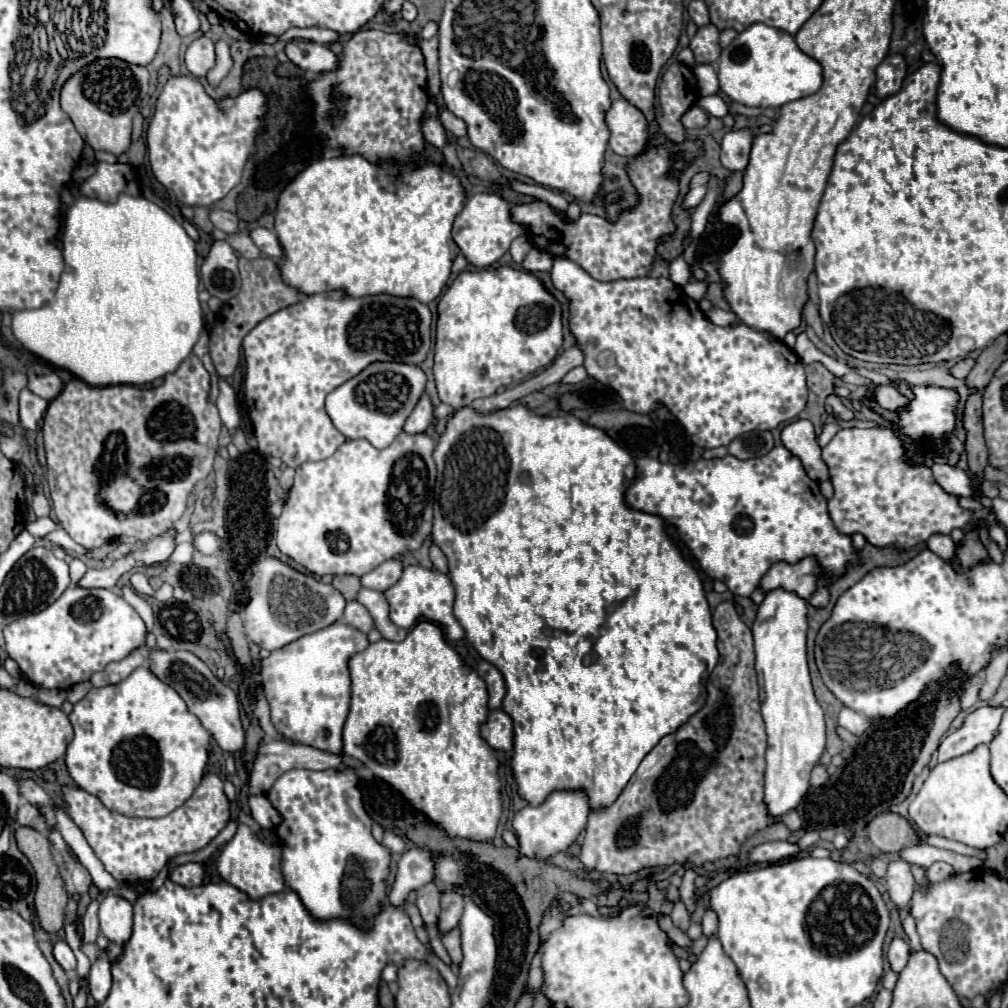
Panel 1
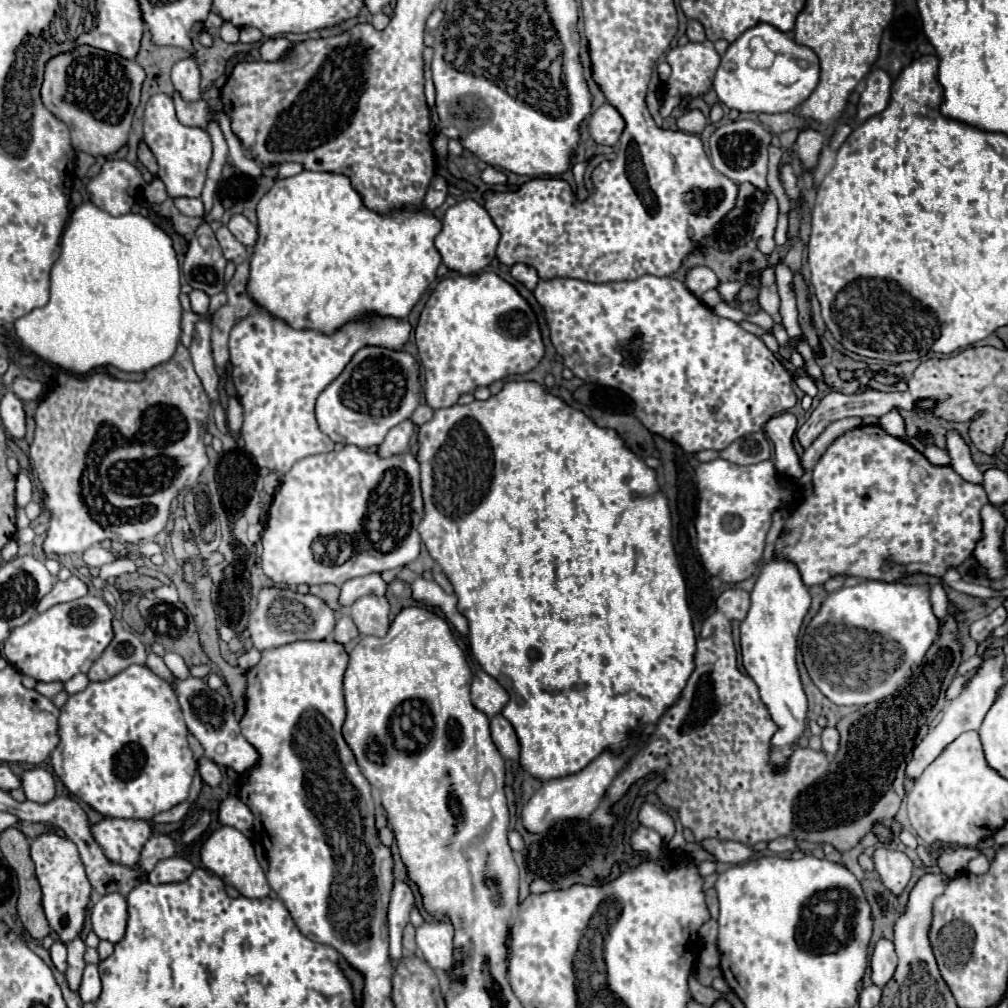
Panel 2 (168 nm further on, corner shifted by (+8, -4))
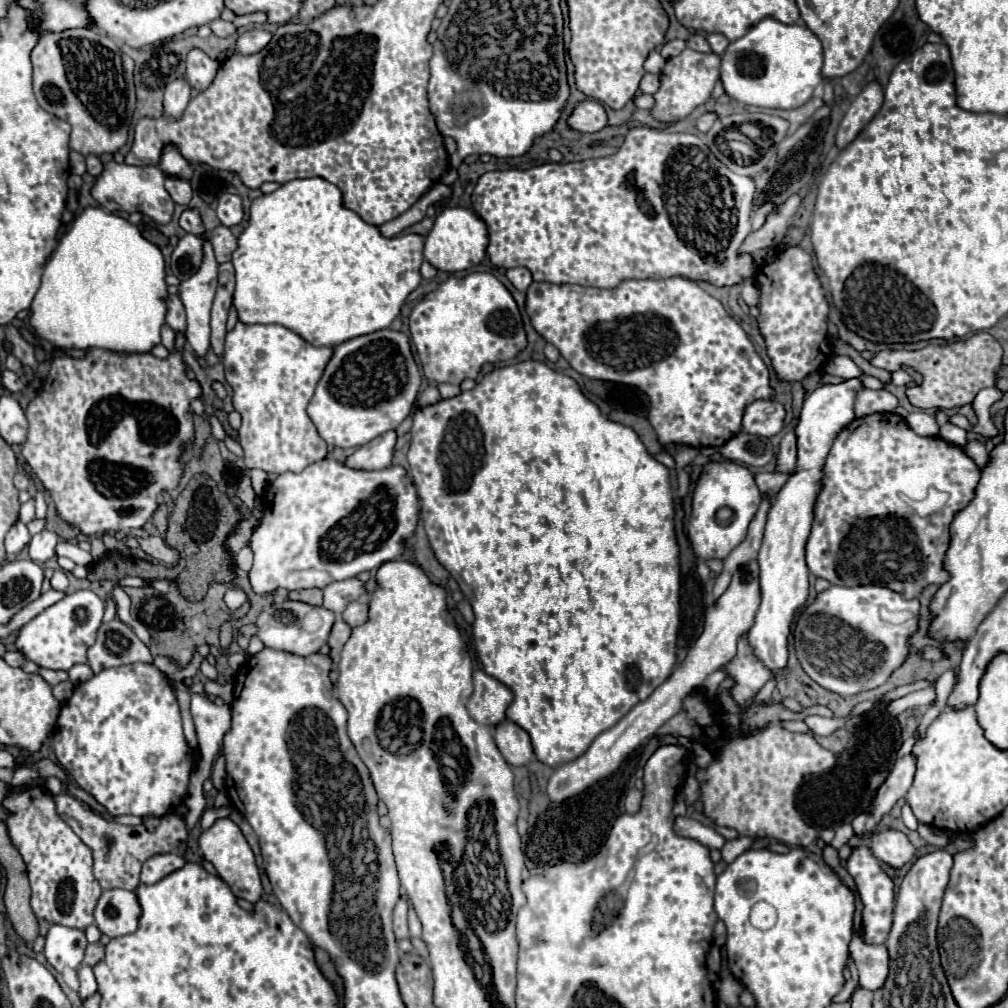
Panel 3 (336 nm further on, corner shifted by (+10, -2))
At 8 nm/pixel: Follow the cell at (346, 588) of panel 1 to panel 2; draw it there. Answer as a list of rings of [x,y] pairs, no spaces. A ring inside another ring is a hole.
[[[313,585],[313,587],[309,587],[309,593],[323,599],[333,611],[341,611],[341,605],[337,603],[337,597],[339,597],[337,585]]]

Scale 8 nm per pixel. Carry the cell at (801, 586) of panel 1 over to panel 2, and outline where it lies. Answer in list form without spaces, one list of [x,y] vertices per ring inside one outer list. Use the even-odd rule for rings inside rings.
[[[863,425],[857,429],[847,431],[845,435],[837,437],[829,449],[823,453],[823,457],[819,459],[819,463],[813,469],[813,495],[807,497],[801,507],[789,515],[789,519],[785,521],[785,535],[777,539],[775,543],[775,553],[779,557],[785,557],[789,561],[793,561],[803,577],[803,583],[807,587],[811,585],[823,585],[825,581],[829,581],[831,577],[837,575],[845,575],[845,577],[859,577],[859,579],[871,579],[871,581],[887,581],[887,583],[895,583],[905,575],[915,575],[915,573],[925,573],[925,575],[935,575],[935,577],[943,577],[947,569],[951,567],[959,567],[975,549],[975,543],[981,539],[981,517],[979,511],[981,507],[987,503],[987,493],[983,489],[983,485],[975,485],[969,483],[965,479],[961,479],[951,465],[939,467],[939,465],[931,465],[927,461],[927,457],[923,453],[919,453],[917,449],[913,449],[909,443],[905,443],[899,437],[889,435],[887,431],[883,431],[883,427],[879,425]]]

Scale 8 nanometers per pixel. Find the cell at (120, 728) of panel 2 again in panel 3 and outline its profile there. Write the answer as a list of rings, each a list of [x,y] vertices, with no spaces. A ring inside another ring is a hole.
[[[131,663],[103,669],[89,681],[77,685],[73,695],[61,707],[51,745],[59,765],[69,771],[77,785],[91,793],[113,817],[163,817],[173,811],[173,807],[181,805],[181,799],[187,795],[187,785],[193,771],[193,755],[183,735],[181,713],[173,687],[155,665]]]

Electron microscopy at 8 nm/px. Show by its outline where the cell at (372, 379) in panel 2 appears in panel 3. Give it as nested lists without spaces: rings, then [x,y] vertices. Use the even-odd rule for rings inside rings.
[[[381,329],[369,335],[349,339],[335,347],[325,367],[315,395],[307,407],[319,435],[335,447],[361,447],[399,423],[411,413],[419,393],[421,375],[411,355],[405,333]]]

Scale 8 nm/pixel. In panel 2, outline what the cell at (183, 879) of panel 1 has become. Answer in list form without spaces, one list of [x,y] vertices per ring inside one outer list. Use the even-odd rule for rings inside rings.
[[[169,857],[155,865],[155,869],[147,875],[147,881],[153,885],[159,883],[177,883],[185,881],[193,871],[193,865],[185,857]]]

